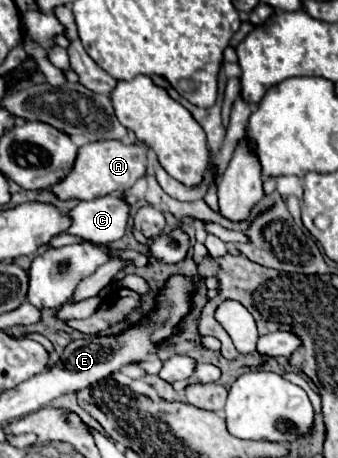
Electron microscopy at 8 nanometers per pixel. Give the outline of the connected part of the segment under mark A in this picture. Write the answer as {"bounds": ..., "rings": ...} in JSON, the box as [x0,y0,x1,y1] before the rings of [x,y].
{"bounds":[52,141,148,201],"rings":[[[122,141],[86,143],[78,149],[78,157],[72,171],[62,181],[52,185],[52,193],[62,201],[68,199],[90,201],[110,195],[114,191],[126,193],[146,173],[146,165],[148,165],[148,147],[144,143],[134,145],[124,145]]]}

